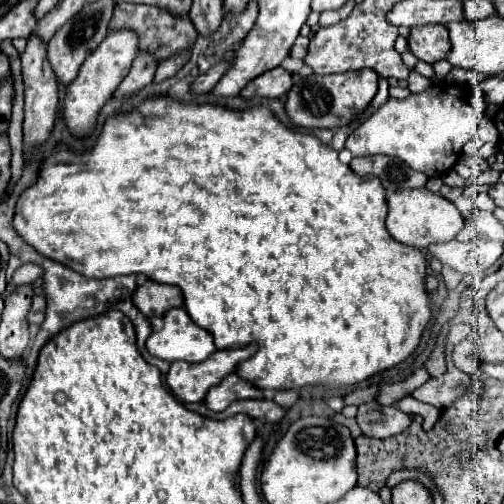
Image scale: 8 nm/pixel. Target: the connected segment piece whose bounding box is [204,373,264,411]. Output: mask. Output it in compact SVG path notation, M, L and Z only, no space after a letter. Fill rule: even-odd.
M228 375L226 379L222 379L222 383L218 383L218 387L212 387L206 395L206 405L212 411L224 411L232 401L236 399L262 399L264 391L244 383L242 377L238 375Z

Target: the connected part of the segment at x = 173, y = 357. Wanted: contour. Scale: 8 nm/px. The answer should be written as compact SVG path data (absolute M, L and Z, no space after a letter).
M184 307L170 309L164 315L164 327L158 333L152 333L148 343L148 351L164 361L188 361L198 363L204 361L210 353L216 351L214 337L198 327Z

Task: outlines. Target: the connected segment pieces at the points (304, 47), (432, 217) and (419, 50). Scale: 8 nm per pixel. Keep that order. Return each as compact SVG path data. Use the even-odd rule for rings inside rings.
M300 35L300 37L294 41L292 49L290 49L290 57L292 57L292 59L304 59L306 51L308 51L308 37L302 37L302 35Z
M402 189L388 195L386 227L396 241L414 249L426 249L432 243L446 243L456 239L464 227L464 217L454 203L438 193L430 193L428 189Z
M424 25L412 29L408 47L420 61L434 65L436 61L446 59L452 45L448 39L448 29L444 25Z

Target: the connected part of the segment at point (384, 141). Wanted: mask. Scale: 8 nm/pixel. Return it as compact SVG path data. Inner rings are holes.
M434 85L424 93L406 99L388 99L370 119L366 119L346 141L354 157L388 155L398 157L412 169L428 177L444 175L462 155L464 145L476 137L476 125L484 117L486 101L482 95L464 95L456 85Z

